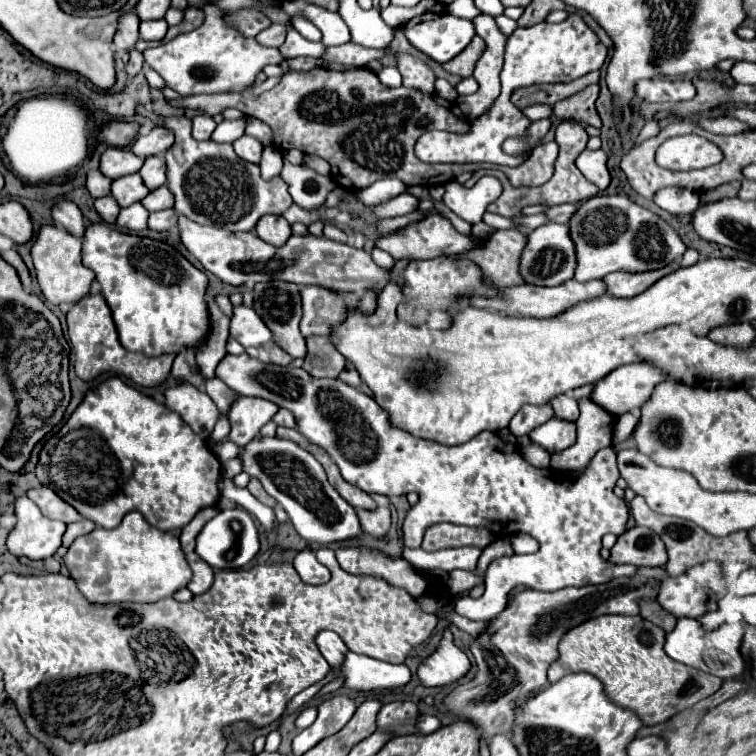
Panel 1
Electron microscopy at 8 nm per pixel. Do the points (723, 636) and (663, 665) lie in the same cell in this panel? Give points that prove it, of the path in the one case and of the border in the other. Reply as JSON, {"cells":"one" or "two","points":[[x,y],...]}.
{"cells":"two","points":[[665,634],[664,651],[674,661],[679,661],[684,665],[689,665],[694,667],[694,669],[715,675],[723,680]]}

